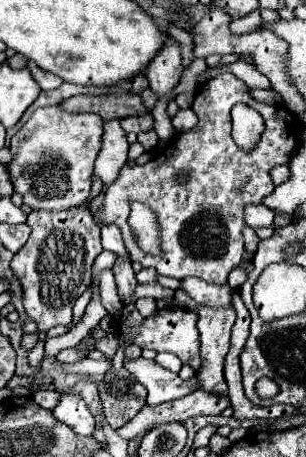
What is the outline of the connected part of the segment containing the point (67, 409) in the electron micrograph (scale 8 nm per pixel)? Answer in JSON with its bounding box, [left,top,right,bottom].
[53,395,95,437]

